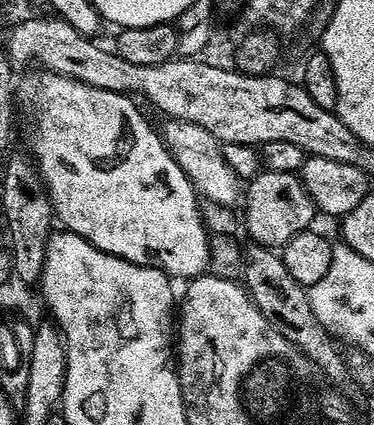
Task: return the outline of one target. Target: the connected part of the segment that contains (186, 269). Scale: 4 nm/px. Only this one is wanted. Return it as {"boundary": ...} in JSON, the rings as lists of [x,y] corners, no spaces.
{"boundary":[[[32,71],[18,81],[18,105],[32,112],[32,153],[35,168],[38,170],[39,180],[44,185],[48,184],[46,198],[51,205],[55,220],[61,221],[63,228],[70,233],[82,235],[94,247],[106,251],[115,257],[126,259],[130,263],[139,265],[152,265],[168,274],[169,278],[184,277],[191,279],[199,277],[210,265],[210,234],[205,229],[201,217],[201,202],[198,200],[196,188],[192,180],[178,167],[178,163],[170,155],[168,146],[164,144],[164,138],[159,132],[152,130],[152,125],[140,114],[137,102],[131,96],[122,93],[111,93],[98,87],[90,87],[78,79],[70,79],[66,75],[49,73],[47,71]]]}

